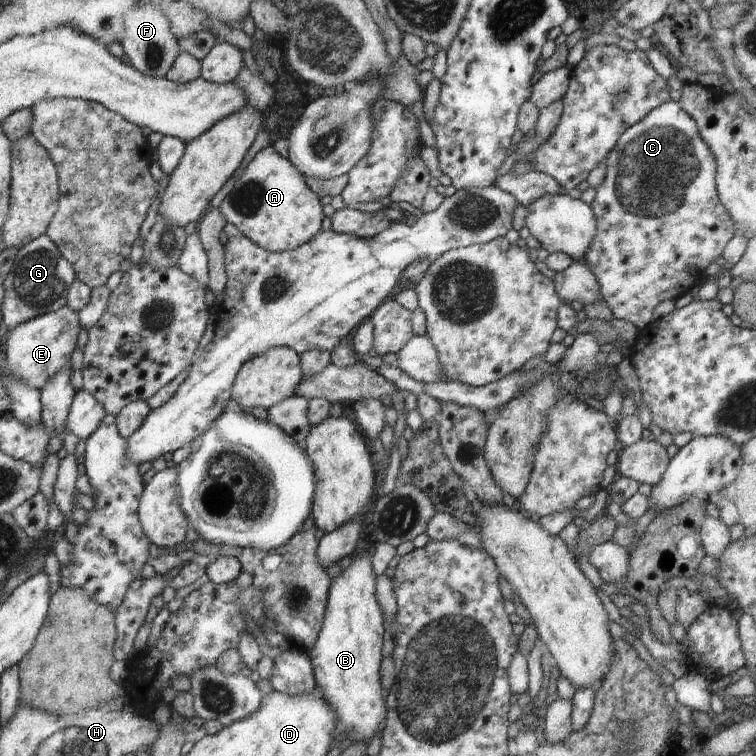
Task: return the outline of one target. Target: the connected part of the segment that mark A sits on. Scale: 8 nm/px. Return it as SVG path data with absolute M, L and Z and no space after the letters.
M273 145L260 150L249 164L240 170L243 174L233 177L234 184L227 187L228 193L220 203L219 209L225 221L233 224L254 244L271 253L283 253L310 242L322 230L325 215L319 196L304 182L304 175L289 160L282 157Z

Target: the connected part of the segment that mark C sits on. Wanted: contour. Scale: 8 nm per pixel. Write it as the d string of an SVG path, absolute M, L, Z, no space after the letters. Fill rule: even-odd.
M672 100L665 102L658 108L651 110L643 119L636 124L628 127L624 134L620 135L618 142L606 157L606 175L604 181L596 187L594 200L589 204L594 211L597 220L597 229L595 237L592 239L591 245L588 247L584 256L584 262L597 278L601 295L605 303L612 310L612 314L616 318L631 322L638 329L643 329L649 325L654 319L652 312L654 308L663 300L676 300L684 294L688 294L694 286L701 286L707 280L706 268L716 262L723 254L729 240L736 234L737 230L729 217L728 211L720 202L715 174L717 171L717 162L714 153L708 148L708 145L702 140L697 129L695 120L681 107L680 102Z

